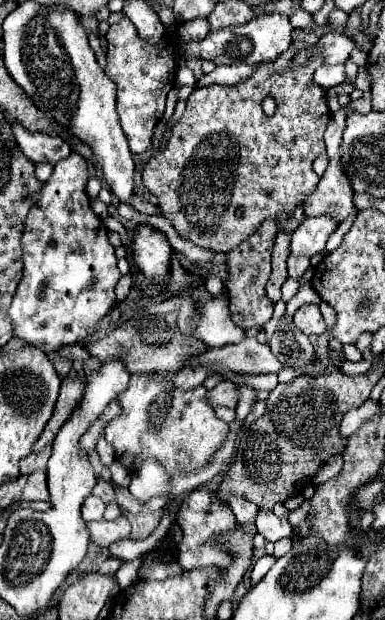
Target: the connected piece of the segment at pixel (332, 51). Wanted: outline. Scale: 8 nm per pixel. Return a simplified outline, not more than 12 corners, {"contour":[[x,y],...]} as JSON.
{"contour":[[324,34],[322,44],[326,64],[342,64],[356,48],[344,34]]}

